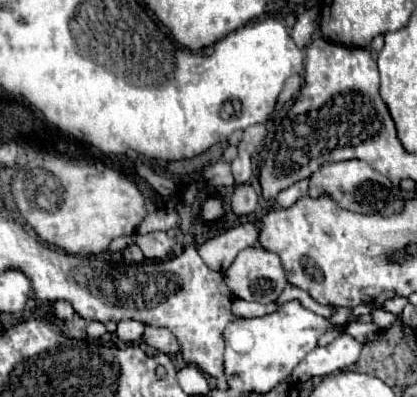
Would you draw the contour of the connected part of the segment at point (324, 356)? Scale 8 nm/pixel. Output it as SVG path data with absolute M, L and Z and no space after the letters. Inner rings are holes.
M339 335L325 347L315 347L295 369L293 381L305 381L311 377L327 377L335 371L341 371L353 365L359 359L361 343L349 335Z

